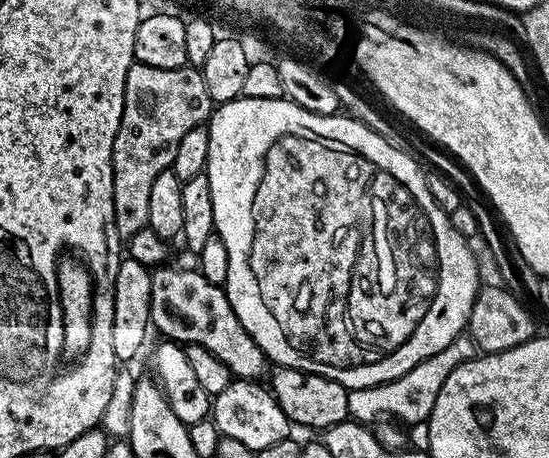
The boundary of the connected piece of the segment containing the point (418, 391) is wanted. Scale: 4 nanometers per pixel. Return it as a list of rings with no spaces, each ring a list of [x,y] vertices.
[[[467,333],[457,335],[455,341],[447,345],[447,349],[439,349],[439,353],[419,361],[419,365],[415,365],[399,378],[392,379],[390,383],[377,383],[374,387],[350,390],[350,416],[362,425],[372,424],[372,419],[377,419],[380,415],[394,415],[405,423],[424,424],[431,409],[435,409],[435,397],[439,397],[439,389],[443,389],[443,381],[447,381],[447,377],[451,377],[451,373],[455,373],[459,365],[463,365],[477,354],[478,349],[471,336]]]

